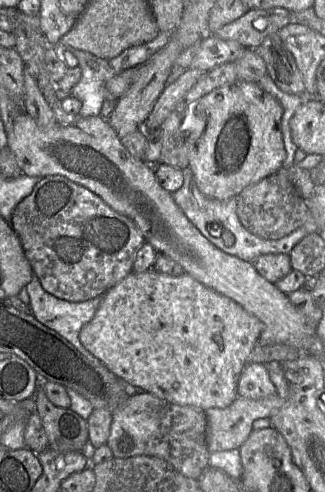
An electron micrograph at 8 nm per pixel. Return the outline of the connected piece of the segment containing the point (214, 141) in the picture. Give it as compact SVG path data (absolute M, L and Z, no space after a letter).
M237 80L216 88L200 98L196 107L197 116L192 118L192 121L201 124L202 119L204 130L194 140L191 135L191 117L185 116L185 142L187 143L189 168L202 194L217 200L226 200L239 195L248 186L283 169L283 162L287 156L281 130L284 109L281 103L262 89L257 82Z

